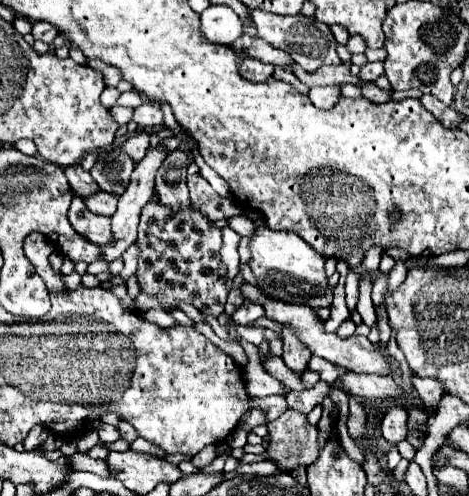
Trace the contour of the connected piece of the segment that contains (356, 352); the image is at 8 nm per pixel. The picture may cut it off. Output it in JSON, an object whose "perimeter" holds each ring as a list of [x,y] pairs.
{"perimeter":[[[243,283],[243,295],[247,299],[253,299],[253,301],[259,301],[265,309],[265,315],[281,325],[291,325],[291,329],[303,339],[303,343],[311,349],[313,355],[317,357],[323,357],[325,361],[333,363],[333,365],[341,365],[341,367],[347,367],[355,373],[375,373],[375,375],[389,375],[391,373],[391,365],[389,361],[385,359],[385,355],[367,339],[367,337],[349,337],[349,339],[339,339],[335,333],[325,333],[323,331],[323,321],[319,321],[315,317],[315,313],[311,311],[311,307],[303,307],[303,305],[289,305],[289,303],[279,303],[279,301],[273,301],[273,299],[267,299],[263,297],[255,287],[251,287],[249,283]]]}

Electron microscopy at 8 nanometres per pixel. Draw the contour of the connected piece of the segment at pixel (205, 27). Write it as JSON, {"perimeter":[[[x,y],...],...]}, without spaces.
{"perimeter":[[[211,5],[201,13],[201,33],[211,43],[231,45],[243,35],[243,25],[227,5]]]}

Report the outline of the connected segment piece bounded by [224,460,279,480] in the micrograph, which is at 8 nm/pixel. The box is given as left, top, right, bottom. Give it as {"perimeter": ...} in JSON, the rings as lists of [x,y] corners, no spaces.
{"perimeter":[[[265,460],[254,464],[240,464],[236,470],[232,472],[224,472],[224,479],[229,480],[237,476],[257,476],[266,477],[279,473],[277,465],[273,461]]]}

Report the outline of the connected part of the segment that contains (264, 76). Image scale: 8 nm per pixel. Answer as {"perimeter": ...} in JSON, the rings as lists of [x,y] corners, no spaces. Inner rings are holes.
{"perimeter":[[[243,59],[243,63],[239,65],[239,71],[243,75],[243,79],[247,81],[267,81],[271,75],[273,75],[273,65],[267,65],[267,63],[261,63],[257,59]]]}

